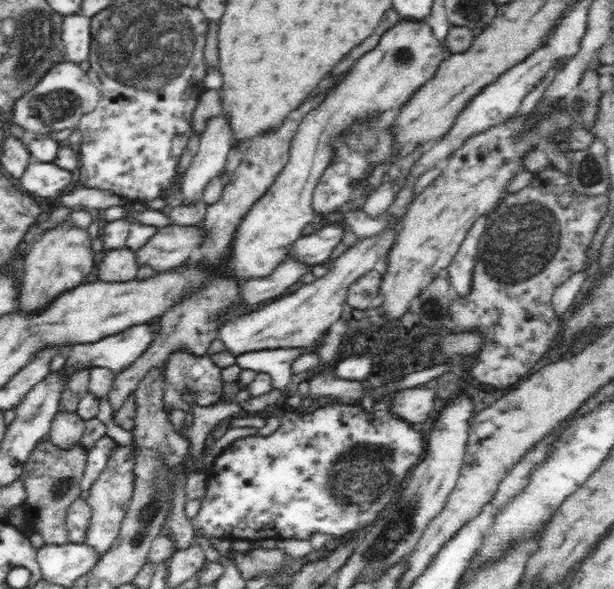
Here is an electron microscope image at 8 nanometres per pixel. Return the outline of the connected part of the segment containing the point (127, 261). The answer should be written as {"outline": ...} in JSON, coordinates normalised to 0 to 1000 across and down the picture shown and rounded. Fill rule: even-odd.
{"outline":[[[205,421],[176,423],[160,450],[160,472],[173,480],[199,480],[221,470],[221,431]]]}

